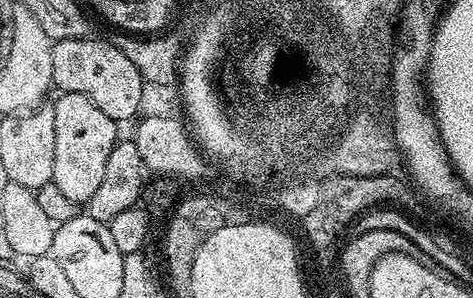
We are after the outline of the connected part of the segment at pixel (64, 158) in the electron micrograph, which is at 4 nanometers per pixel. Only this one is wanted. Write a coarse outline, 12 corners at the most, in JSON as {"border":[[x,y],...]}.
{"border":[[87,95],[52,102],[52,185],[87,203],[119,140]]}

